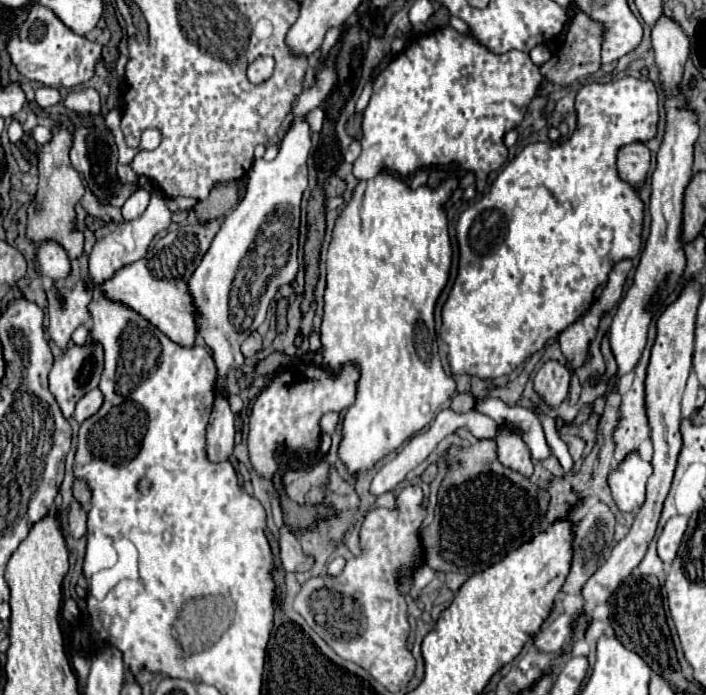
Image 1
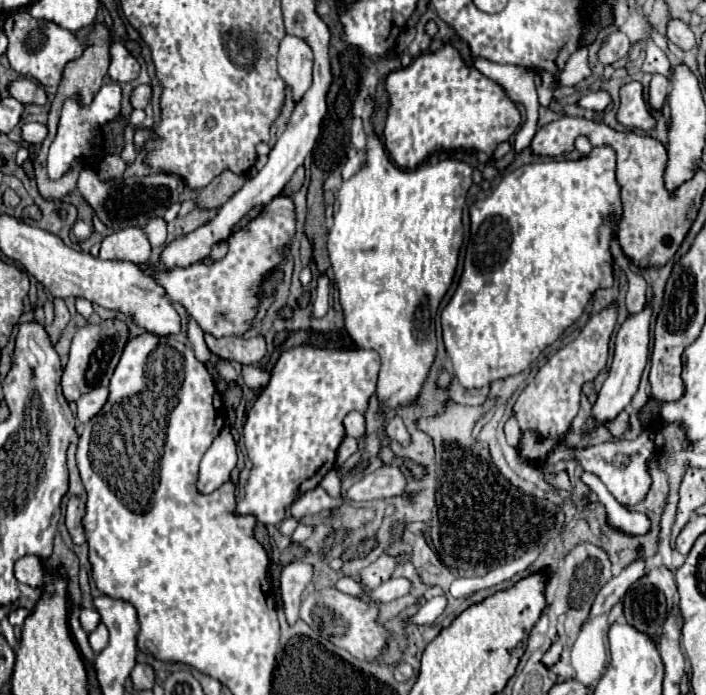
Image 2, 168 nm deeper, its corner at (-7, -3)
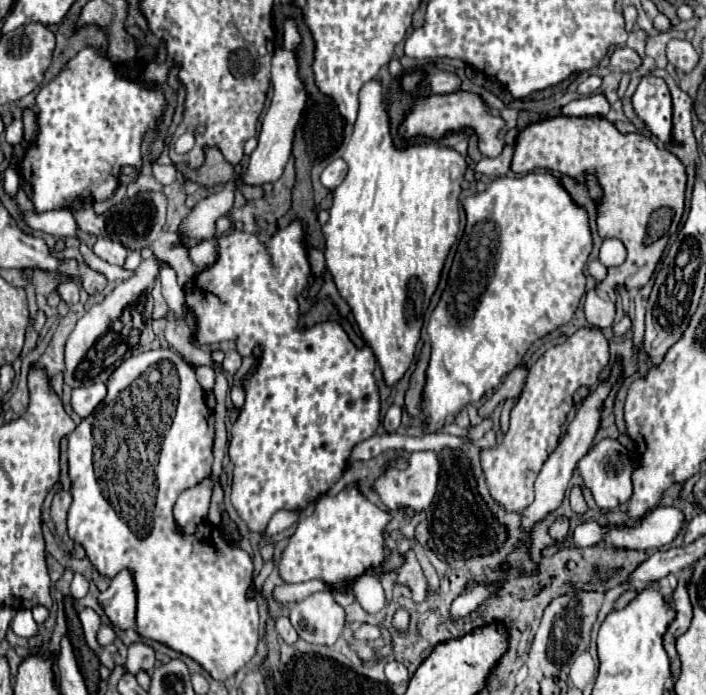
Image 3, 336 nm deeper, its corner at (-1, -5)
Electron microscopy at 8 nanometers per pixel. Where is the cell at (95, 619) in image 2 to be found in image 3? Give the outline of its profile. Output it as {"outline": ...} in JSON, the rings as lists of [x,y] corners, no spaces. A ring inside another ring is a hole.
{"outline":[[[83,608],[83,610],[79,612],[79,620],[81,620],[83,634],[85,634],[85,640],[87,640],[89,648],[97,652],[97,650],[99,650],[99,646],[97,646],[95,634],[97,634],[97,630],[99,630],[99,626],[101,626],[99,616],[95,614],[95,610],[91,610],[91,608]]]}

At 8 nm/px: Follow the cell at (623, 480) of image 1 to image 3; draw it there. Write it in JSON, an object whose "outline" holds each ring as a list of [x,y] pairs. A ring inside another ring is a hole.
{"outline":[[[611,438],[601,440],[579,460],[577,468],[599,508],[611,510],[611,508],[617,508],[619,504],[625,504],[631,498],[631,494],[633,494],[633,484],[631,484],[633,464],[627,454],[627,448],[619,440],[611,440]]]}

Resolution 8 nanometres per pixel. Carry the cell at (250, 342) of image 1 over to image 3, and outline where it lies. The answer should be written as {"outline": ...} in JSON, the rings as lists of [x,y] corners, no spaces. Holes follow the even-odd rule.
{"outline":[[[229,350],[229,352],[225,352],[225,360],[223,360],[223,370],[227,370],[227,372],[237,372],[239,370],[239,366],[241,366],[241,354],[237,352],[237,350]]]}

